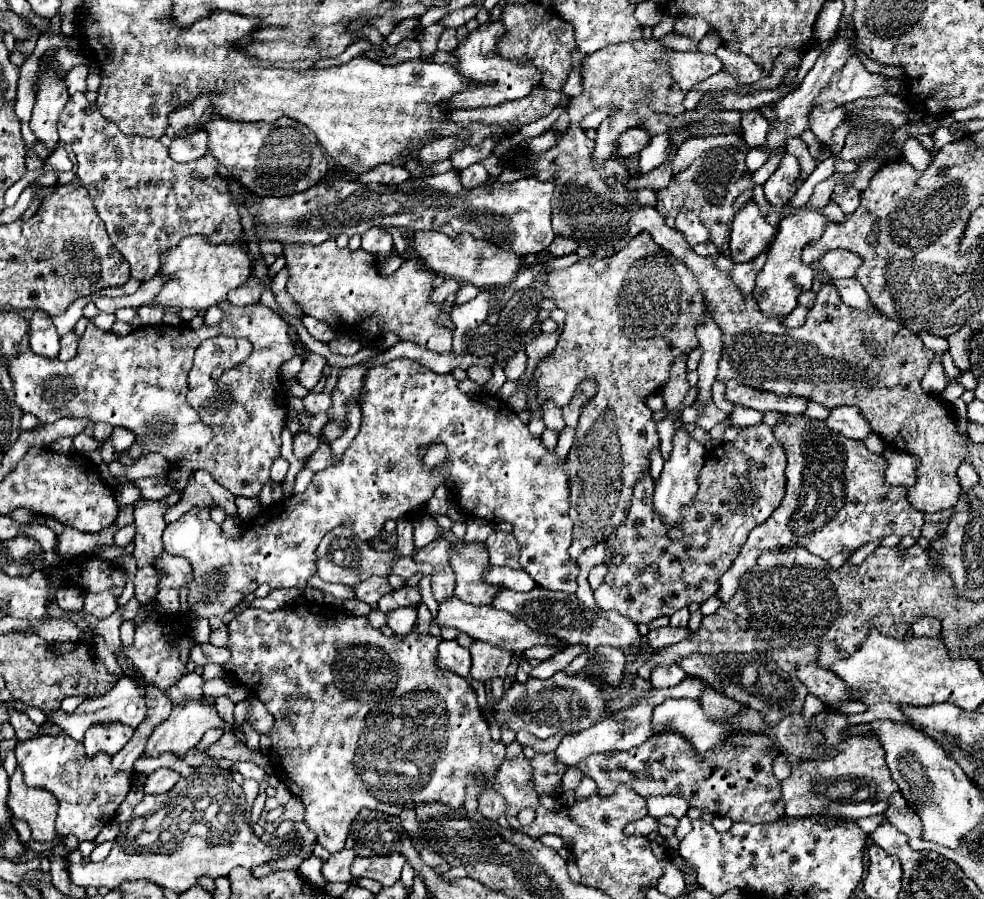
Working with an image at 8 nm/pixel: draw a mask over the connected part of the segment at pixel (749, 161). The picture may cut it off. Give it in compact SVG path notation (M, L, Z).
M752 148L752 150L748 150L748 154L746 154L746 166L748 166L748 170L758 170L764 162L768 160L768 154L764 154L760 148Z

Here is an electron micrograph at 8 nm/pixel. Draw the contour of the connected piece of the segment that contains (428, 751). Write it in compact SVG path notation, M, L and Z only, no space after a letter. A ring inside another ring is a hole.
M300 602L300 604L290 604L278 610L262 610L262 608L246 608L240 614L236 614L236 618L228 624L228 634L230 634L230 654L232 658L224 664L224 668L228 672L232 672L244 686L248 686L254 696L258 696L266 710L274 716L276 726L270 732L272 738L272 750L270 750L270 758L272 758L272 766L278 770L278 774L284 774L286 782L294 788L290 790L294 796L302 798L304 806L306 806L306 826L310 830L314 830L316 840L320 846L324 846L328 852L340 852L344 848L346 836L348 836L348 828L350 822L358 816L358 812L362 808L372 808L372 810L380 810L384 814L400 814L404 808L416 808L418 804L430 804L430 802L442 802L448 808L462 808L464 806L464 792L466 792L466 778L468 776L476 776L482 778L484 776L484 786L478 794L478 810L484 818L498 822L504 828L512 828L508 822L508 804L504 800L504 796L500 798L498 792L494 790L494 774L498 772L504 754L506 754L506 746L502 742L492 742L490 738L490 730L488 724L482 720L480 710L478 710L478 702L476 702L476 694L472 690L472 686L468 684L466 678L456 676L452 672L442 672L436 668L436 656L438 656L438 642L440 636L420 636L420 634L406 634L406 636L384 636L382 632L374 630L368 624L368 618L360 618L360 616L352 616L348 612L344 612L342 608L334 608L334 606L326 606L326 604L316 604L316 602Z

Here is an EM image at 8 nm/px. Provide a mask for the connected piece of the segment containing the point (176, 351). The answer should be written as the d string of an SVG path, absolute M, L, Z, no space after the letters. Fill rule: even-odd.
M224 302L220 304L220 308L224 310L222 322L217 326L200 326L198 330L186 326L176 328L160 324L152 328L132 330L128 336L118 336L114 332L106 332L96 328L94 324L88 324L86 332L80 338L78 354L68 362L62 362L58 358L36 356L30 346L22 346L18 348L16 356L2 358L14 382L16 406L22 412L36 416L40 424L52 424L60 418L88 418L92 422L108 422L112 426L128 428L136 434L138 442L142 442L144 454L158 452L180 470L206 470L234 496L254 498L258 496L262 484L270 478L272 460L280 456L280 432L286 424L286 406L282 400L286 400L286 392L278 376L278 368L296 352L288 336L288 324L268 306L256 302L240 308L232 306L230 302ZM216 335L246 338L254 344L254 352L236 370L227 370L218 379L221 389L219 394L232 392L234 398L226 424L220 428L202 428L198 412L190 404L186 404L186 376L192 366L192 356L198 344Z

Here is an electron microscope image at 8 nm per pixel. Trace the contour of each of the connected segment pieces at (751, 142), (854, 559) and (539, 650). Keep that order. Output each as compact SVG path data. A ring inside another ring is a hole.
M758 110L740 112L740 126L742 126L744 140L750 147L758 147L765 143L769 130L769 123Z
M874 540L872 544L866 544L866 546L862 546L862 548L858 548L856 552L852 552L848 558L848 562L852 565L858 565L858 562L862 562L870 552L874 552L876 550L876 546L878 546L878 542L880 540Z
M532 646L530 650L526 650L526 658L538 658L538 660L550 660L554 654L558 654L560 648L556 646Z

